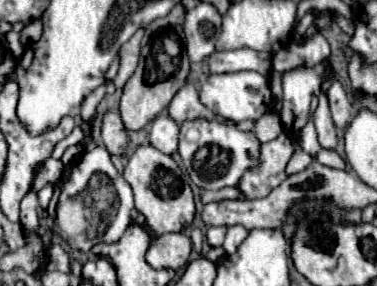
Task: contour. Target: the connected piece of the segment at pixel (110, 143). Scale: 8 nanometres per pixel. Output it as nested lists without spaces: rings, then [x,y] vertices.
[[[106,111],[102,115],[100,137],[102,137],[104,147],[112,155],[124,155],[126,145],[128,145],[128,133],[126,133],[126,129],[122,125],[122,119],[120,119],[118,111]]]

